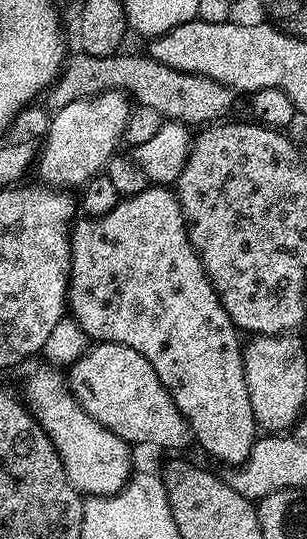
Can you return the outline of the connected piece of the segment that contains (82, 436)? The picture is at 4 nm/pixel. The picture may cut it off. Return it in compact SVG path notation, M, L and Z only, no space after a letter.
M42 367L28 378L27 385L24 386L23 392L21 391L21 396L27 409L35 415L35 421L39 423L41 430L45 430L49 442L53 442L53 446L65 466L65 474L69 478L69 482L84 497L117 495L133 475L133 467L131 468L132 445L128 444L126 440L122 440L117 434L113 434L113 430L101 426L101 422L97 422L97 418L89 418L89 414L85 414L85 410L71 395L71 389L67 386L64 373L58 367Z

